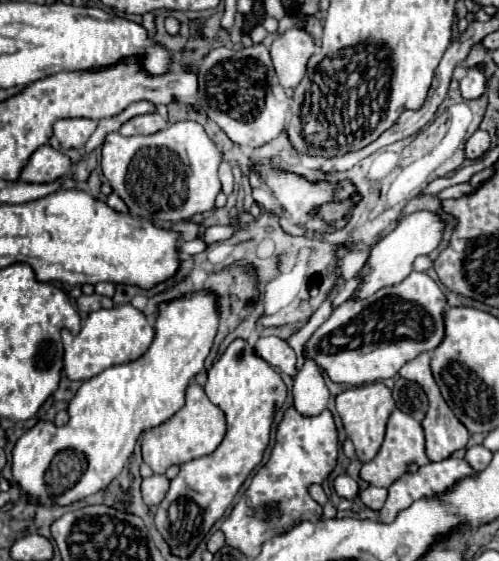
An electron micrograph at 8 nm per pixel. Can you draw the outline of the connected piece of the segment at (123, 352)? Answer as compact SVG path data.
M125 303L125 305L117 305L111 309L99 309L99 311L91 313L85 319L79 335L71 335L67 329L63 329L61 337L63 337L63 347L65 347L63 373L71 381L85 381L85 379L99 375L101 371L105 371L111 365L129 363L129 361L135 361L137 357L141 357L149 349L149 345L155 337L155 329L153 329L153 325L149 325L143 311Z

